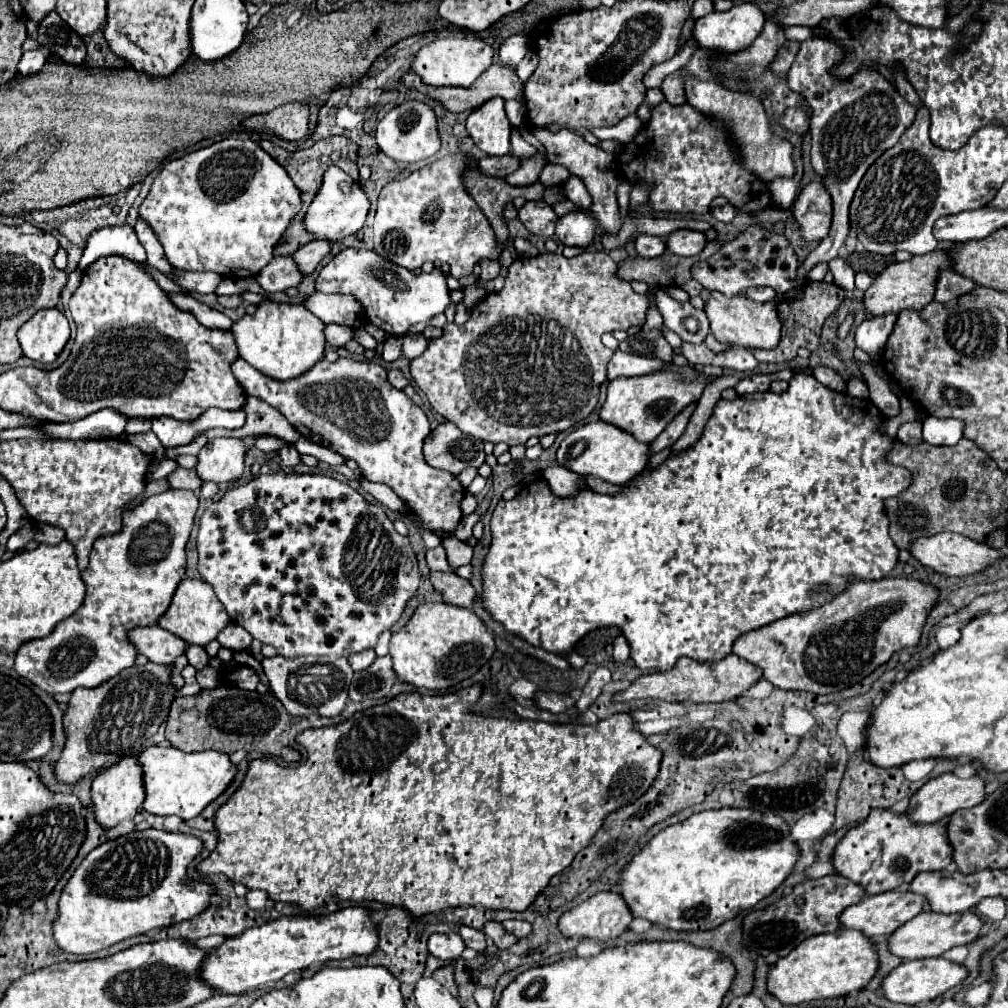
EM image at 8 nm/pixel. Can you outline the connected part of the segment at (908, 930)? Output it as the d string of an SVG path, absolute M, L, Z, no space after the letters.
M924 910L916 918L908 920L890 936L890 952L904 958L904 960L918 960L930 956L942 956L954 946L966 946L978 940L984 922L972 910L960 914L938 914L932 910Z

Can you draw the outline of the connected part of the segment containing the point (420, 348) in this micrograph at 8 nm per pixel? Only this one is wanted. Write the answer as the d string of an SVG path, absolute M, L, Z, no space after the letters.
M410 334L404 336L404 344L402 344L402 354L406 358L418 358L418 354L422 354L428 346L428 340L424 338L424 334Z

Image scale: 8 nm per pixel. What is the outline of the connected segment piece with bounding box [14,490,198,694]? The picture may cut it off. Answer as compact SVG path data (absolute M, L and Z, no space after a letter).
M168 490L164 494L150 496L140 506L124 512L122 530L118 534L98 538L98 542L92 546L90 564L82 574L86 582L86 598L82 606L62 624L58 624L50 636L22 644L16 652L16 672L48 694L58 694L74 692L76 688L96 688L120 674L124 668L134 666L138 650L130 642L128 632L138 626L156 626L158 618L168 610L174 590L186 572L186 542L194 524L196 510L198 496L194 492Z

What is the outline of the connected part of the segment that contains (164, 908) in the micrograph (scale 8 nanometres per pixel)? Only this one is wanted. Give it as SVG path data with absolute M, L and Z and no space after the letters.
M156 828L132 832L128 836L120 836L120 838L100 844L76 868L76 872L72 874L70 882L66 884L60 896L60 902L58 902L60 916L54 922L56 944L64 952L92 954L116 942L122 942L126 938L148 934L154 928L166 928L170 924L190 920L196 914L204 912L210 906L210 898L214 896L216 888L206 882L192 882L188 880L188 874L186 874L188 864L202 850L204 850L204 842L196 836L180 834L180 832L166 832L166 830L156 830Z

